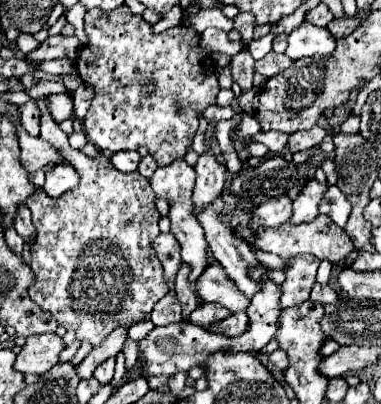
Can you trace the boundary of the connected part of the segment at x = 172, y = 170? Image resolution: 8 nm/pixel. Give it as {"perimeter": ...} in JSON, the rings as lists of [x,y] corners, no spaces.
{"perimeter":[[[176,159],[174,163],[166,165],[166,167],[158,167],[154,171],[154,175],[150,177],[150,185],[156,193],[156,197],[168,201],[170,205],[170,223],[172,223],[172,235],[178,239],[178,243],[182,245],[182,261],[186,261],[192,267],[190,273],[190,283],[194,287],[194,281],[198,279],[198,275],[206,269],[208,259],[206,259],[206,241],[204,241],[204,231],[198,223],[198,219],[192,215],[192,187],[194,187],[194,167],[190,167],[184,159]]]}

